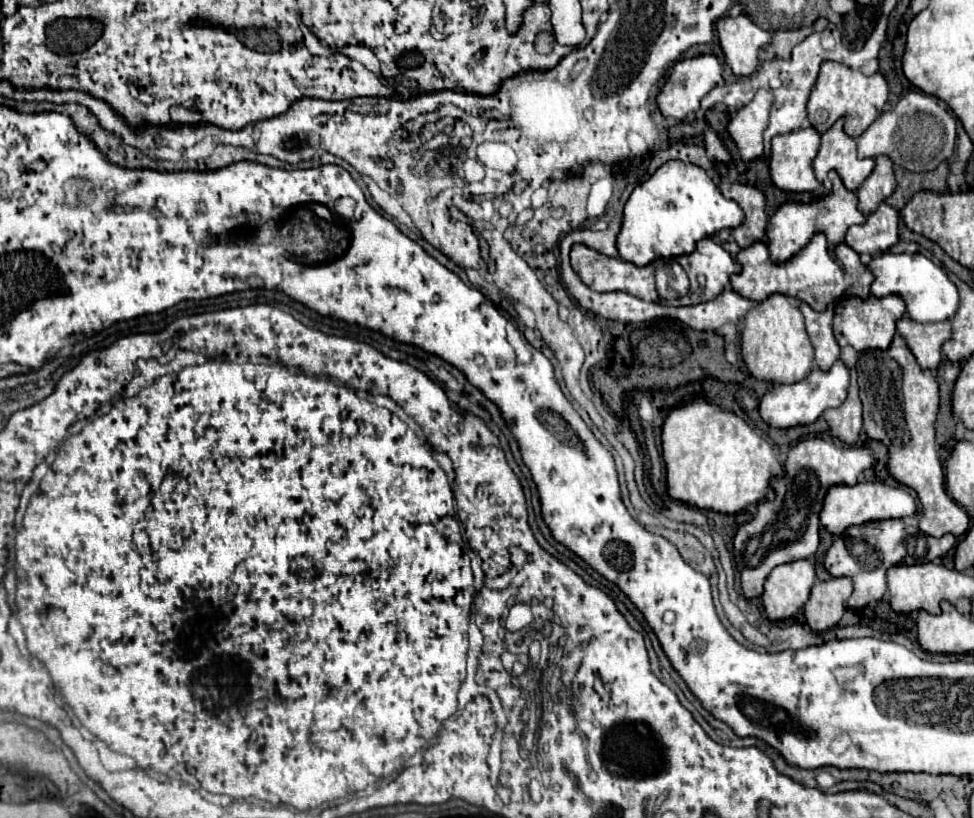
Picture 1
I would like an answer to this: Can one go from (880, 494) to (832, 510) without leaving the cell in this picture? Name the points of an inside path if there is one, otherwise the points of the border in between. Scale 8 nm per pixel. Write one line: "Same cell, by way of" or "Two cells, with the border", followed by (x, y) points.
Same cell, by way of (856, 518)

